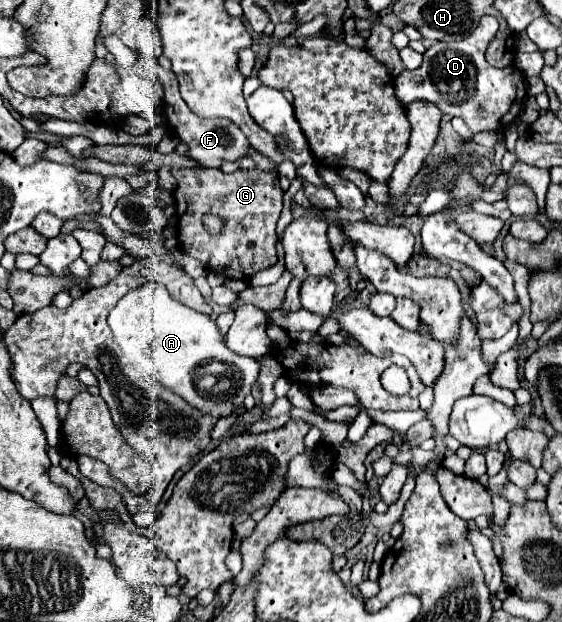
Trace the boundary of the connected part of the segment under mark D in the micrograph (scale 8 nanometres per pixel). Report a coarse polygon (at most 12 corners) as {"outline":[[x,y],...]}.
{"outline":[[494,16],[460,42],[436,42],[394,80],[472,132],[516,120],[526,84],[486,62]]}

